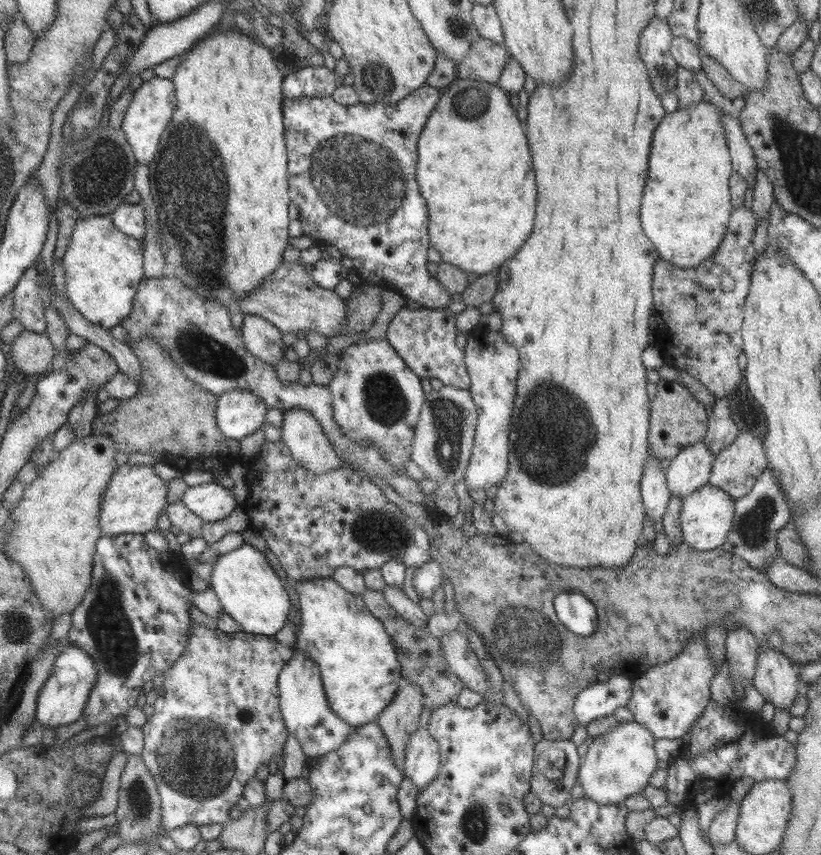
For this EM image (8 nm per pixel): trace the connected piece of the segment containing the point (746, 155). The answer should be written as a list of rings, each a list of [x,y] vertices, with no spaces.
[[[722,112],[722,125],[724,126],[732,170],[739,174],[749,186],[754,180],[754,170],[757,169],[753,151],[745,140],[738,119],[733,119]]]

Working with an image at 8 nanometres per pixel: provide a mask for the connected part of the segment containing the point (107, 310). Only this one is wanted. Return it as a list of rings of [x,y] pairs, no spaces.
[[[110,215],[79,217],[60,258],[64,270],[67,301],[93,325],[103,329],[119,325],[131,312],[135,292],[144,278],[142,240],[125,236],[110,221]]]

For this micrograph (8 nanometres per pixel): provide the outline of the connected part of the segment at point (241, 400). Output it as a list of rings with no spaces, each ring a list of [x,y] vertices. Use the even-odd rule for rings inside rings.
[[[228,390],[216,398],[215,424],[225,438],[240,441],[265,424],[266,409],[256,394]]]

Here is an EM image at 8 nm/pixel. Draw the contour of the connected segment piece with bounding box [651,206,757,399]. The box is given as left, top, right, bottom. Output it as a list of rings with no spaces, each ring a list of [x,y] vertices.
[[[738,206],[731,211],[729,224],[726,226],[725,234],[721,239],[720,245],[717,247],[717,250],[714,250],[714,253],[707,257],[703,262],[700,262],[697,266],[694,267],[680,267],[667,262],[661,258],[658,258],[653,265],[652,270],[652,302],[653,302],[653,317],[655,318],[655,344],[659,346],[661,355],[665,363],[669,363],[674,369],[679,369],[685,371],[685,373],[691,375],[691,377],[698,380],[705,388],[711,393],[714,394],[715,398],[721,398],[725,395],[728,395],[729,392],[732,392],[734,388],[737,388],[740,385],[740,382],[744,379],[744,374],[741,371],[741,368],[737,365],[737,357],[739,353],[742,352],[742,337],[740,334],[740,329],[742,326],[742,319],[744,316],[744,305],[745,305],[745,295],[749,292],[749,283],[750,283],[750,274],[752,271],[752,266],[754,260],[756,259],[757,252],[753,249],[753,232],[756,227],[756,216],[751,209],[747,209],[743,206]]]

